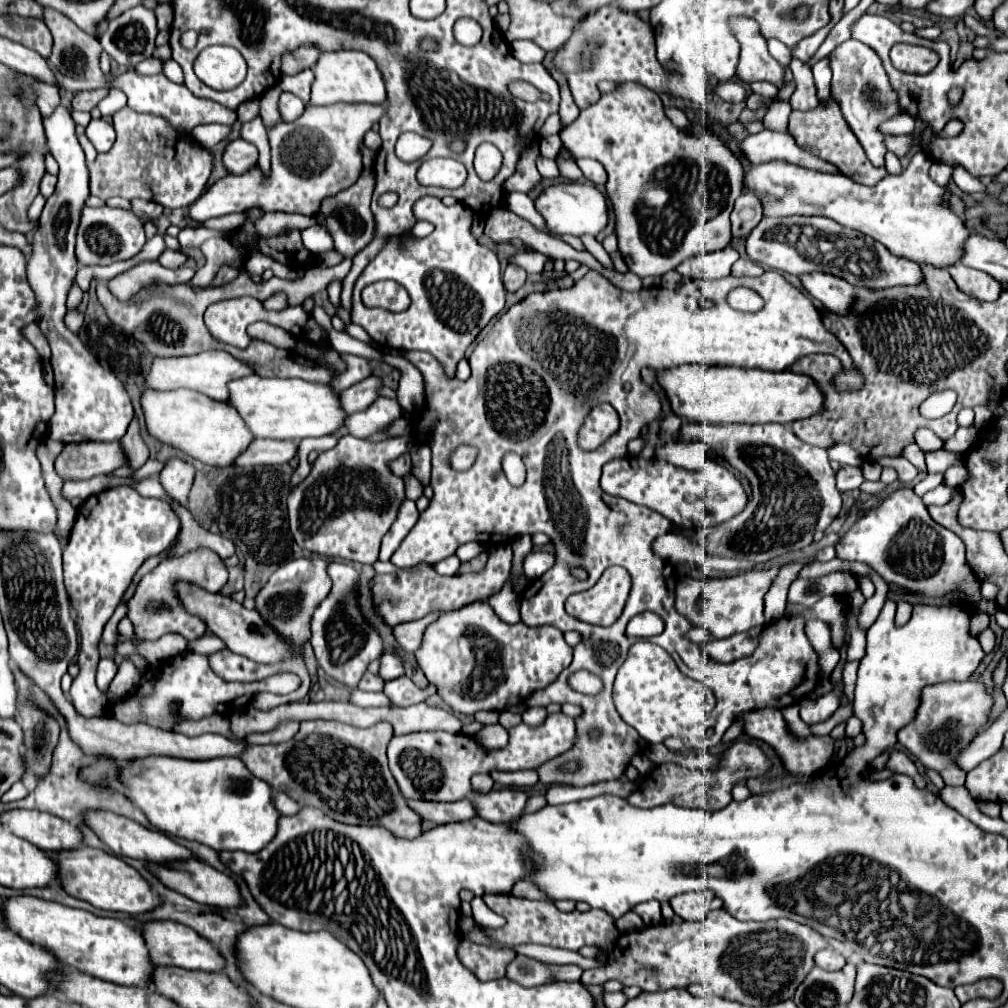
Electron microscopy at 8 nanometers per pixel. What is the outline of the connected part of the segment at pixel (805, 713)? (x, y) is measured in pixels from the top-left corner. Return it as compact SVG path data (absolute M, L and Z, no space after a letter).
M828 693L818 699L802 699L800 701L800 717L812 725L818 721L826 721L834 711L838 709L838 697L834 693Z

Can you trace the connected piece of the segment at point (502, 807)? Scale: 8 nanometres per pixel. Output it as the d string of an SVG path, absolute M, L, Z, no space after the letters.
M500 789L486 795L472 795L472 803L480 817L490 823L514 823L526 811L528 795L518 789Z

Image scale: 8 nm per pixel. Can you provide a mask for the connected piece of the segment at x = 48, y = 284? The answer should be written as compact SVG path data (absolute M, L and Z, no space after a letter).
M58 105L54 109L54 113L50 113L48 117L44 117L44 129L46 129L46 139L48 139L48 149L52 153L52 157L58 161L60 165L60 173L58 173L58 183L56 183L56 191L54 195L46 201L44 211L40 215L40 225L36 229L34 235L34 251L28 257L28 281L36 293L38 299L38 307L36 307L36 323L42 327L44 335L50 341L52 347L52 369L54 369L54 379L56 379L56 413L52 415L50 423L48 423L48 437L62 441L62 443L76 443L76 441L116 441L122 439L132 417L134 417L134 407L130 401L130 395L126 391L126 387L122 385L120 379L116 379L114 373L106 371L96 357L92 357L92 353L88 353L88 349L84 347L84 343L66 329L64 325L64 315L66 315L66 297L68 297L68 289L74 283L76 277L76 253L74 253L74 245L76 245L76 229L80 225L80 215L82 215L82 207L86 205L86 199L90 195L88 191L88 167L84 161L84 151L78 143L76 137L76 123L70 115L70 109L64 105Z

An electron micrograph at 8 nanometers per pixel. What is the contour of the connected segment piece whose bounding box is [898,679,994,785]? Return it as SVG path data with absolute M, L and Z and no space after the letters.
M976 679L930 685L922 693L922 703L918 707L916 719L900 729L898 743L906 747L926 769L938 771L946 785L964 785L966 773L956 765L956 753L960 753L960 749L966 749L978 729L988 723L992 707L994 697L986 685Z

